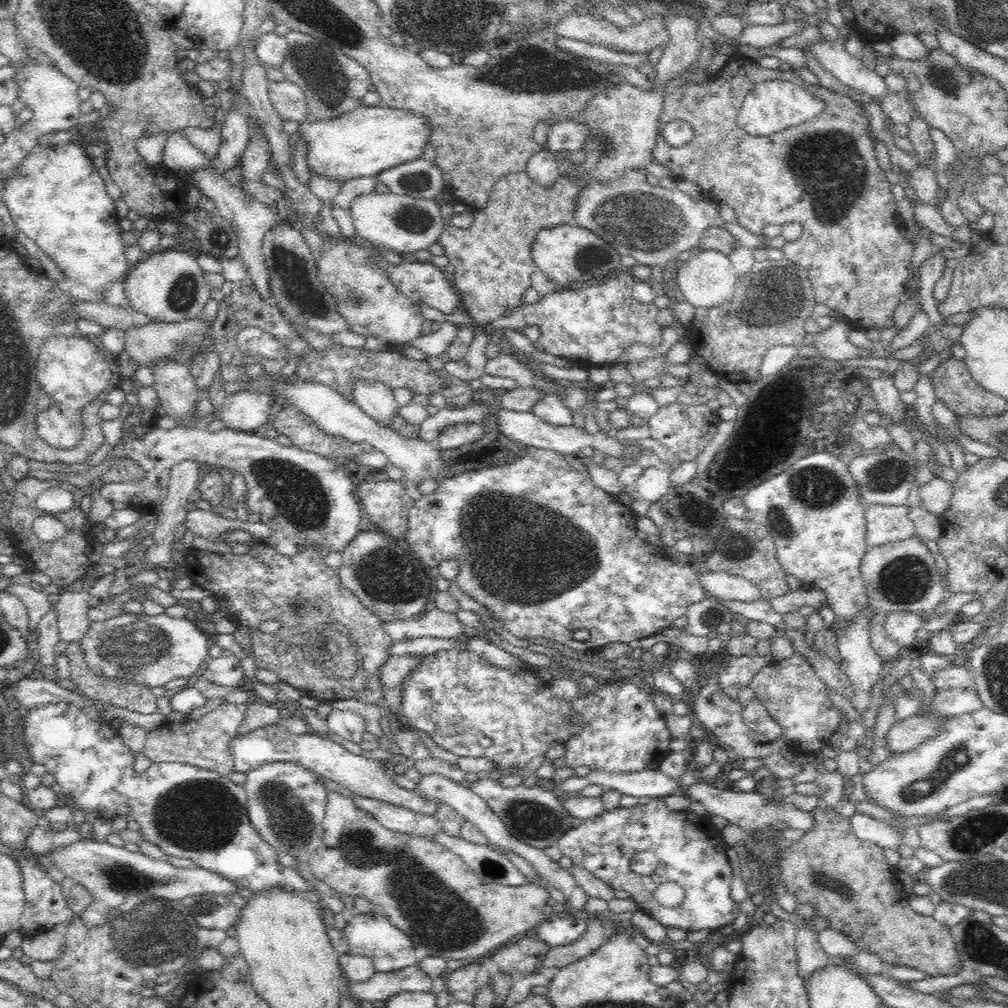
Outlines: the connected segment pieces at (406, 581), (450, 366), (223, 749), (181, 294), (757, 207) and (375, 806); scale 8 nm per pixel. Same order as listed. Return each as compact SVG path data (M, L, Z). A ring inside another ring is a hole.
M372 527L360 531L341 552L342 567L338 574L343 588L353 592L358 600L376 614L381 622L414 618L424 612L428 599L433 597L432 575L404 544L396 543Z
M480 332L474 336L470 343L465 358L458 362L445 359L445 371L453 377L469 383L471 380L478 380L485 374L485 364L487 361L484 351L490 338L486 333Z
M246 703L220 704L212 712L198 717L198 720L189 720L185 724L164 724L155 730L146 733L146 740L142 753L151 762L180 762L182 764L206 768L222 776L234 772L233 760L228 744L236 738L240 724L246 716Z
M183 249L158 250L132 265L123 280L130 309L158 322L172 323L198 318L210 298L210 285L198 260Z
M737 51L729 57L728 62L723 66L723 68L710 77L710 81L704 82L704 84L696 85L696 82L686 81L680 76L675 80L671 81L667 86L665 94L665 102L662 106L662 113L659 116L660 127L672 122L672 120L684 120L691 125L694 131L693 138L685 145L680 147L674 147L668 145L666 139L662 137L660 133L657 137L657 142L655 147L652 149L652 160L665 166L673 178L676 180L690 180L702 188L702 190L712 190L714 197L710 197L710 200L714 202L729 204L729 207L734 210L737 224L742 226L742 228L750 231L750 233L756 235L766 247L778 248L782 250L785 260L793 262L794 265L798 266L803 271L806 271L808 280L811 282L812 290L815 296L815 303L825 304L832 311L837 311L843 314L844 320L848 323L850 328L856 328L856 330L864 330L864 328L869 329L871 326L875 326L878 329L888 328L894 326L894 321L892 320L892 314L898 304L902 303L904 300L904 294L906 294L906 289L908 287L908 277L910 266L910 258L914 254L914 240L911 238L904 238L900 235L899 228L903 226L900 224L903 222L898 211L896 210L897 204L893 200L892 193L890 192L891 185L884 175L885 171L878 165L878 159L876 159L876 154L874 153L874 144L870 136L873 134L870 130L868 119L862 111L860 103L852 100L852 98L847 98L842 96L842 94L832 92L831 90L826 90L817 84L815 86L804 84L804 89L808 93L812 93L814 97L825 102L825 111L820 113L817 117L814 117L811 121L800 123L795 127L790 127L786 130L781 130L780 132L771 134L770 136L752 136L747 132L744 132L737 123L737 116L740 112L740 107L744 102L744 98L748 96L750 90L754 90L756 84L760 82L768 82L768 80L792 80L795 72L782 71L780 69L768 69L761 67L757 61L750 60L746 56L739 54ZM798 223L802 225L802 234L793 241L787 241L781 234L773 238L765 237L762 230L767 227L767 225L776 226L786 226L786 224Z
M358 794L350 797L360 810L372 815L384 828L400 834L428 836L441 832L435 816L409 811L406 807L380 800L369 799Z

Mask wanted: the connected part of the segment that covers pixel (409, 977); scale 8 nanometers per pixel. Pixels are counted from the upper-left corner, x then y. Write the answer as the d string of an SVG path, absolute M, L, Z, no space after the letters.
M417 963L396 972L375 973L365 982L350 981L348 993L360 1002L368 1000L381 1005L392 998L392 994L428 992L432 988L432 982Z

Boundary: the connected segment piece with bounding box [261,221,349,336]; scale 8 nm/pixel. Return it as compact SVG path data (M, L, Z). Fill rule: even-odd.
M288 221L274 226L264 236L261 251L270 275L272 304L278 307L282 316L294 326L302 325L321 335L332 335L349 330L346 321L336 310L335 300L328 294L323 284L317 282L317 266L314 252L298 230L294 230Z

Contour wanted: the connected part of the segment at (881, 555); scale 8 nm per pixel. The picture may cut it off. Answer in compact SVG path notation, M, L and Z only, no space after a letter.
M918 537L889 542L866 551L860 564L860 575L867 590L869 606L875 612L869 624L871 645L883 663L893 661L904 649L886 635L883 627L886 616L896 610L931 614L947 597L943 578L933 554Z

